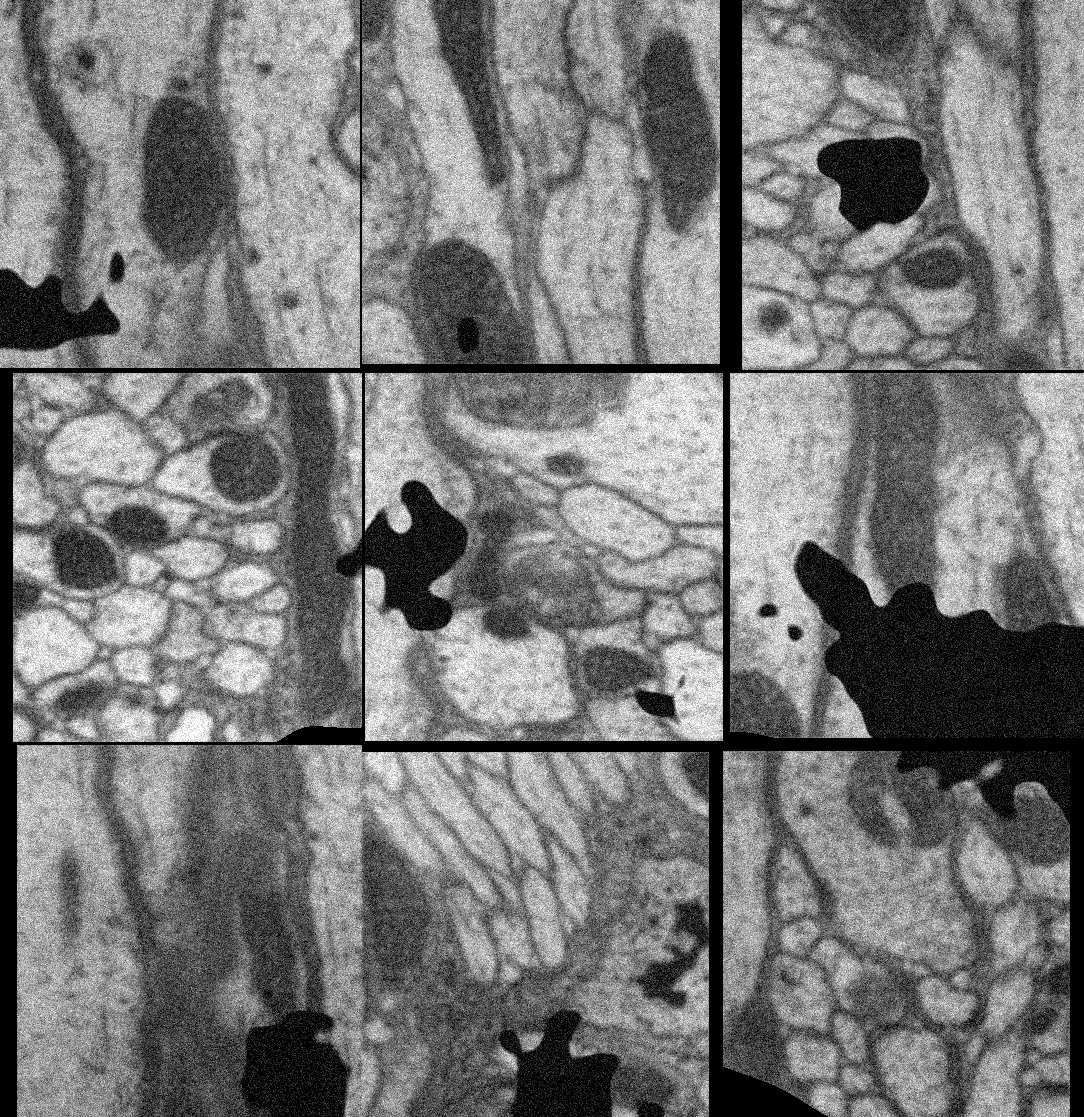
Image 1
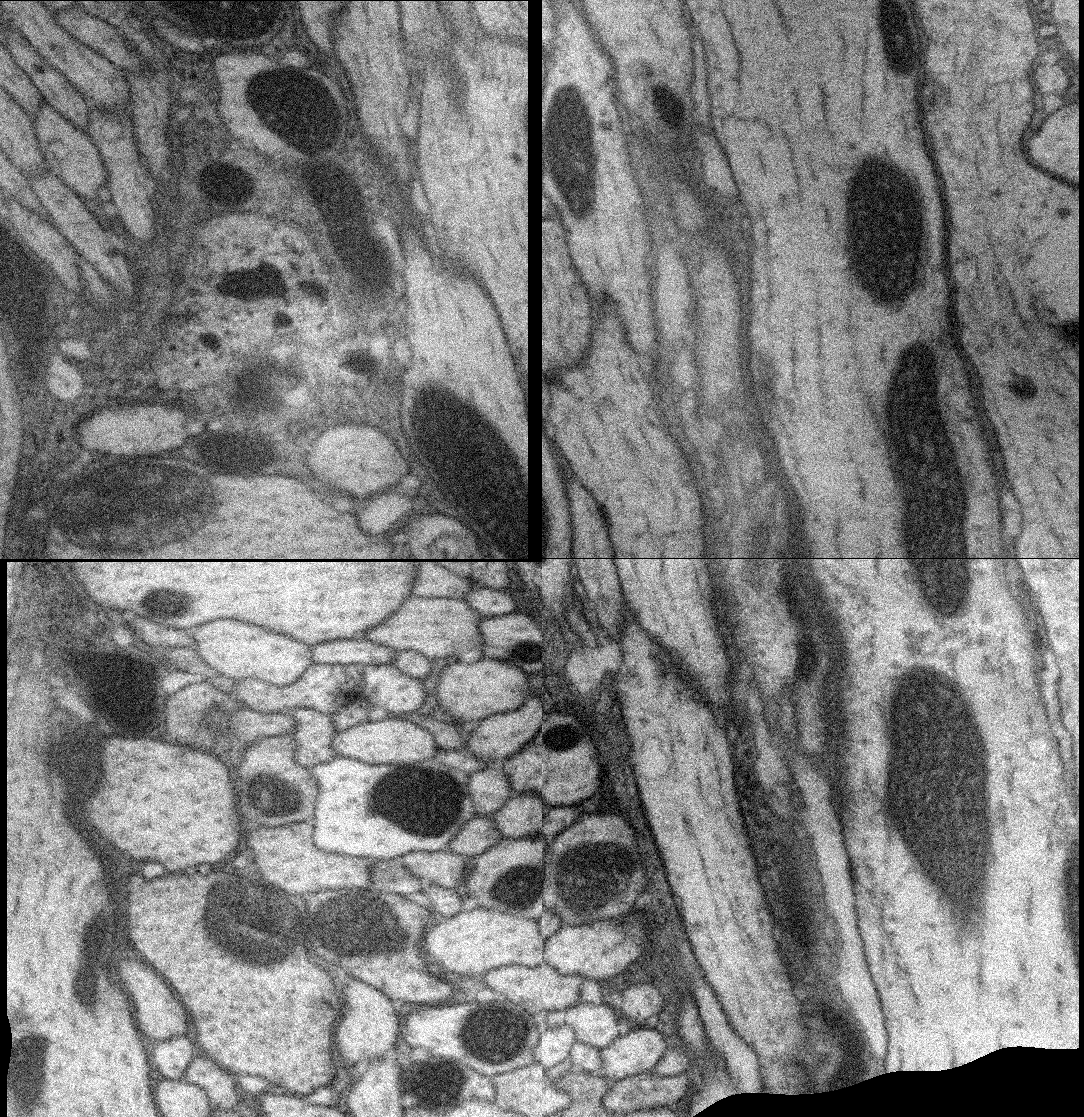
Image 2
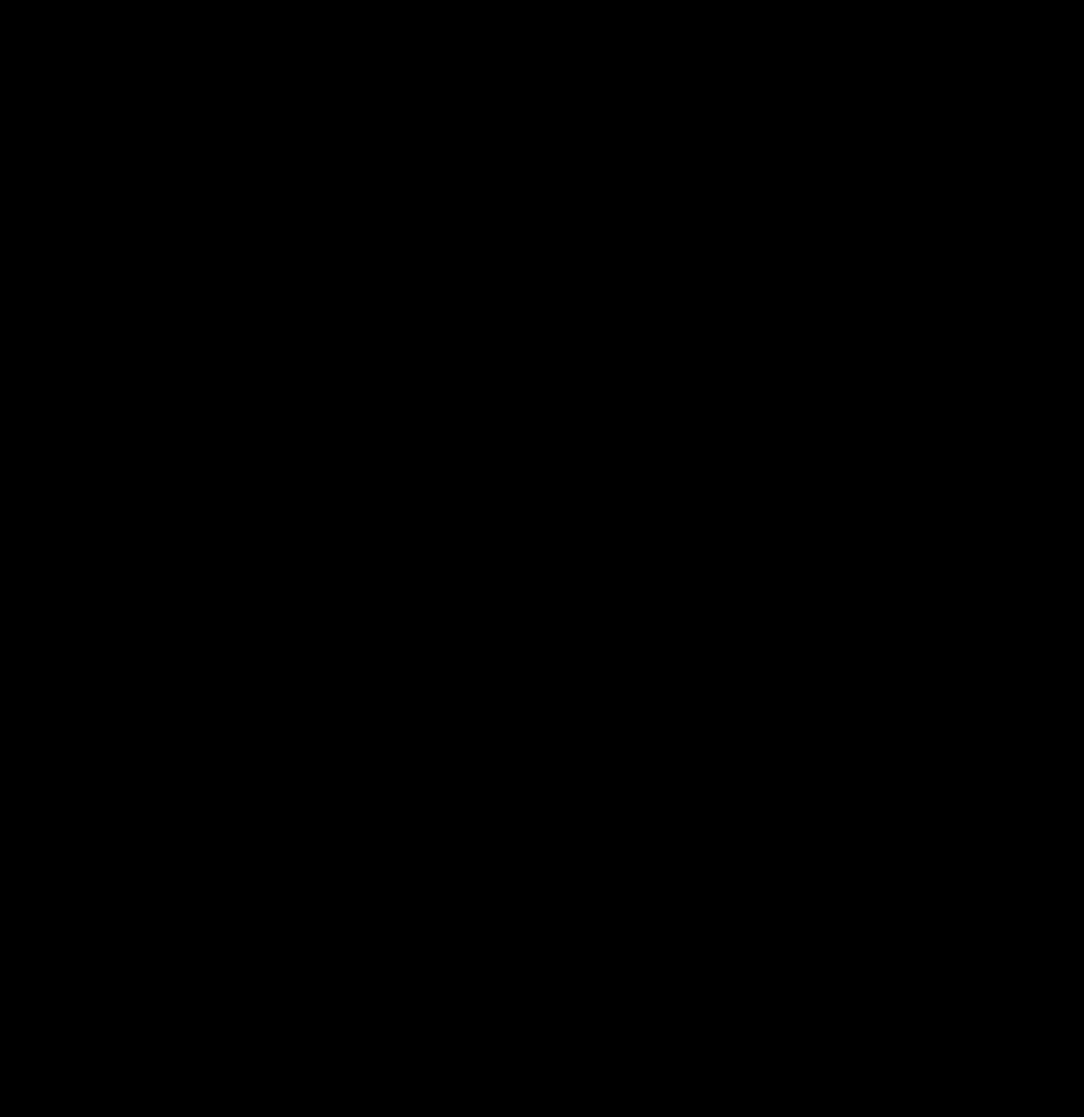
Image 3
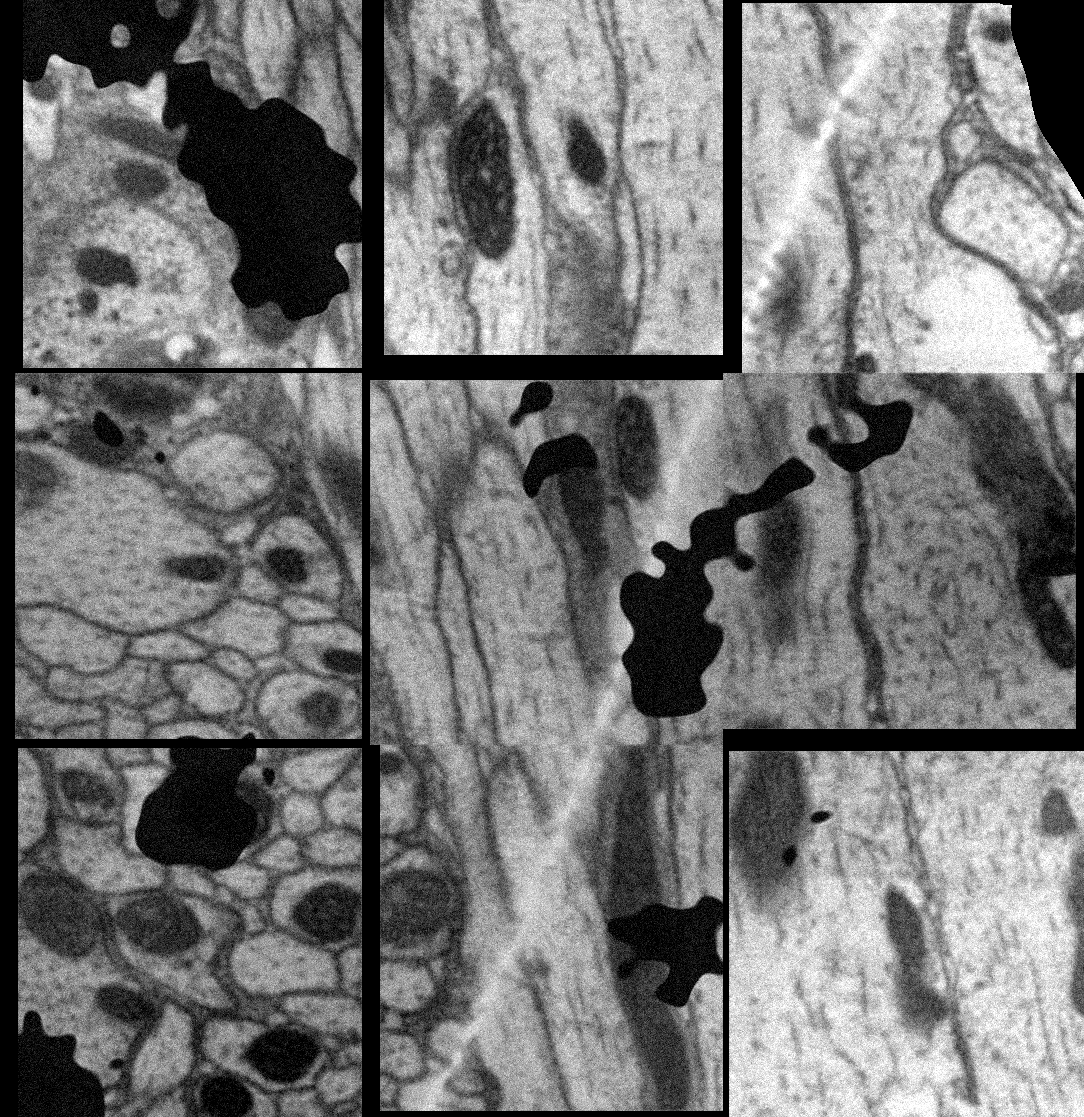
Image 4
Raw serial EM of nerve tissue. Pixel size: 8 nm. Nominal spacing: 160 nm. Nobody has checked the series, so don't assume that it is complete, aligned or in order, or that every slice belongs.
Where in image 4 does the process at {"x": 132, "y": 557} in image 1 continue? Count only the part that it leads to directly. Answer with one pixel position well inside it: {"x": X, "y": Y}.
{"x": 334, "y": 1086}

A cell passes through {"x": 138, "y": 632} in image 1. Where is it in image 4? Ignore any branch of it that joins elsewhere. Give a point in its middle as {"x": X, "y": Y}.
{"x": 300, "y": 1114}

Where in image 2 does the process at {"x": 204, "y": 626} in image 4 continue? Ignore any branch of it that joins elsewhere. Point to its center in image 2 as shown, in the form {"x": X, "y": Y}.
{"x": 435, "y": 627}

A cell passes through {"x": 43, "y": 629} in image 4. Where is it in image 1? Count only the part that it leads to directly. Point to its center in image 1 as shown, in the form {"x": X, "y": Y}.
{"x": 605, "y": 519}

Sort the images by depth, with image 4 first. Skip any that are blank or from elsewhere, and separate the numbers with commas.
4, 2, 1

